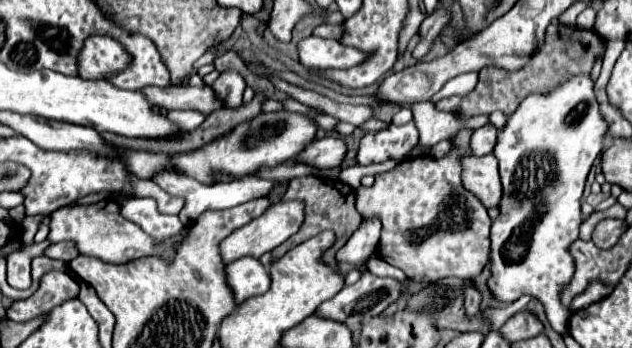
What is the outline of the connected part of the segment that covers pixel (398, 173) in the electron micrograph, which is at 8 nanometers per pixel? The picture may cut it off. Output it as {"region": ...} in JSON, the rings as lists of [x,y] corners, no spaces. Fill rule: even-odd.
{"region":[[[461,129],[453,135],[451,143],[455,145],[447,155],[443,155],[441,159],[433,159],[433,157],[417,157],[417,159],[407,159],[403,163],[399,163],[395,169],[387,171],[387,173],[381,173],[375,177],[375,185],[373,187],[359,187],[357,189],[357,209],[363,217],[381,217],[381,223],[383,223],[383,231],[381,231],[381,241],[379,241],[379,253],[381,257],[391,263],[393,267],[399,267],[405,275],[407,275],[407,281],[417,281],[417,283],[429,283],[429,281],[435,281],[435,279],[441,279],[441,277],[459,277],[459,279],[473,279],[477,277],[483,267],[487,265],[487,259],[489,259],[489,227],[491,227],[491,219],[487,215],[487,209],[479,203],[479,199],[465,191],[463,189],[463,183],[461,183],[461,157],[465,155],[471,155],[471,149],[469,149],[469,139],[471,139],[471,129]]]}

